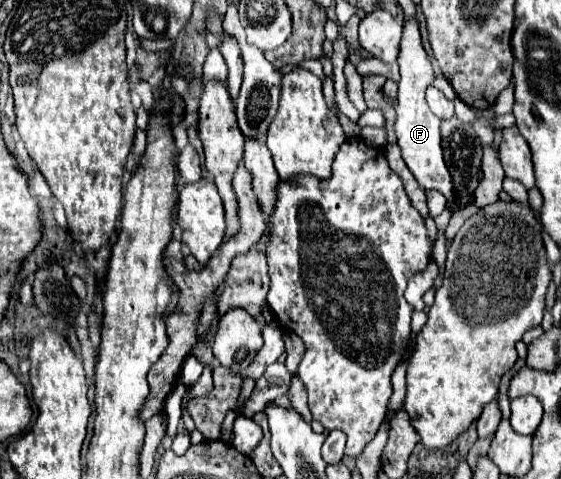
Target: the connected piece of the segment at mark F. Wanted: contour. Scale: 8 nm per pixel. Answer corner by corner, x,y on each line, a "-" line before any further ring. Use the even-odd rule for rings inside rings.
411,19
403,25
403,39
401,39
401,53
399,53
399,67
401,67
401,81
397,89
397,123
395,123
395,133
397,133
397,144
401,149
403,161
407,163
409,171
415,175
419,185
423,189
436,189
447,197
446,208
441,215
434,217
436,227
445,231
450,217
451,210
456,206
453,181
449,177
449,169
444,160
441,146
440,125
441,119
435,117
425,101
425,89
431,85
435,73
433,65
421,45
421,35
417,21

